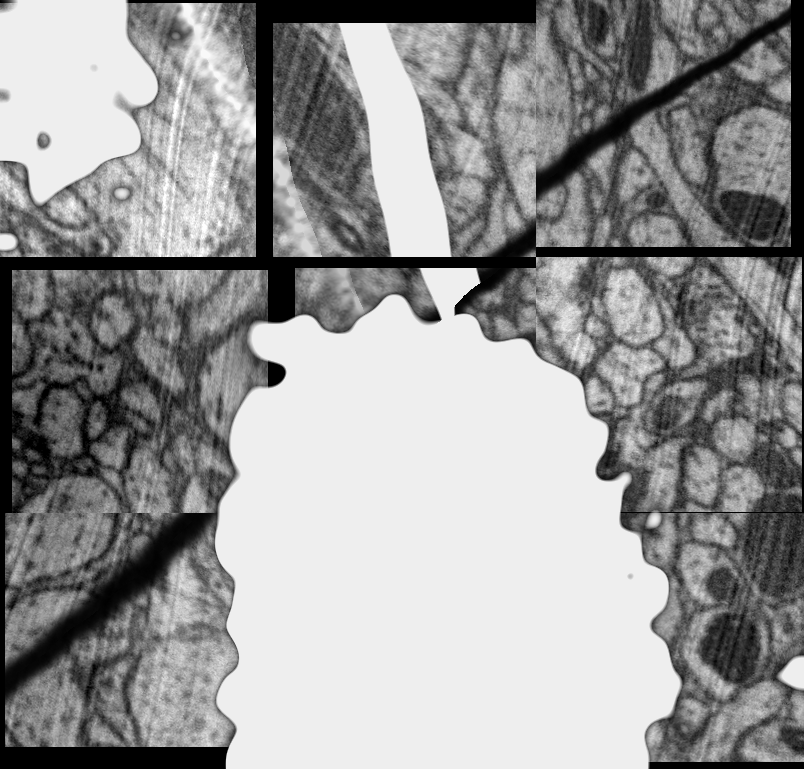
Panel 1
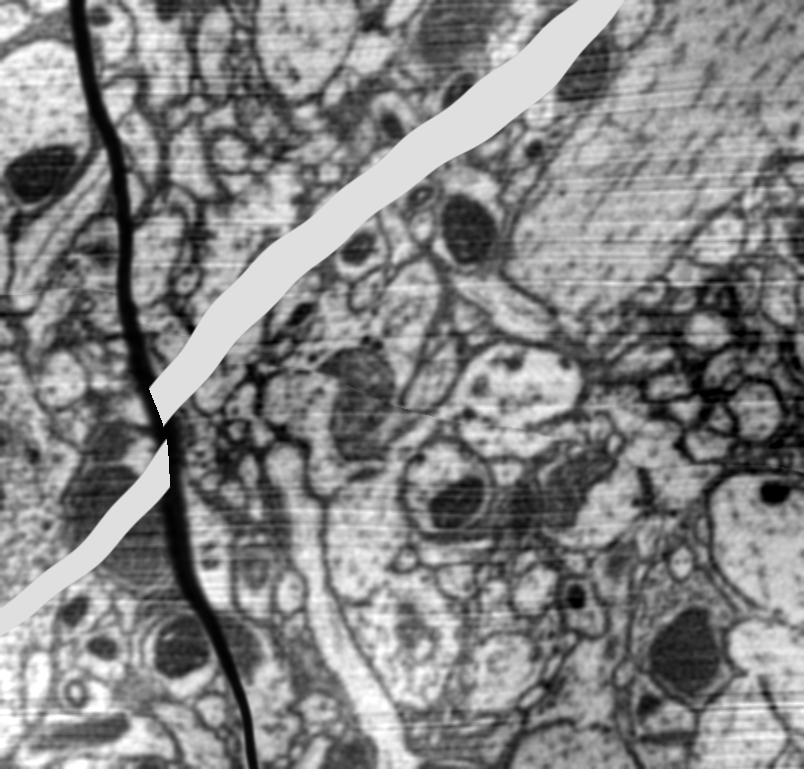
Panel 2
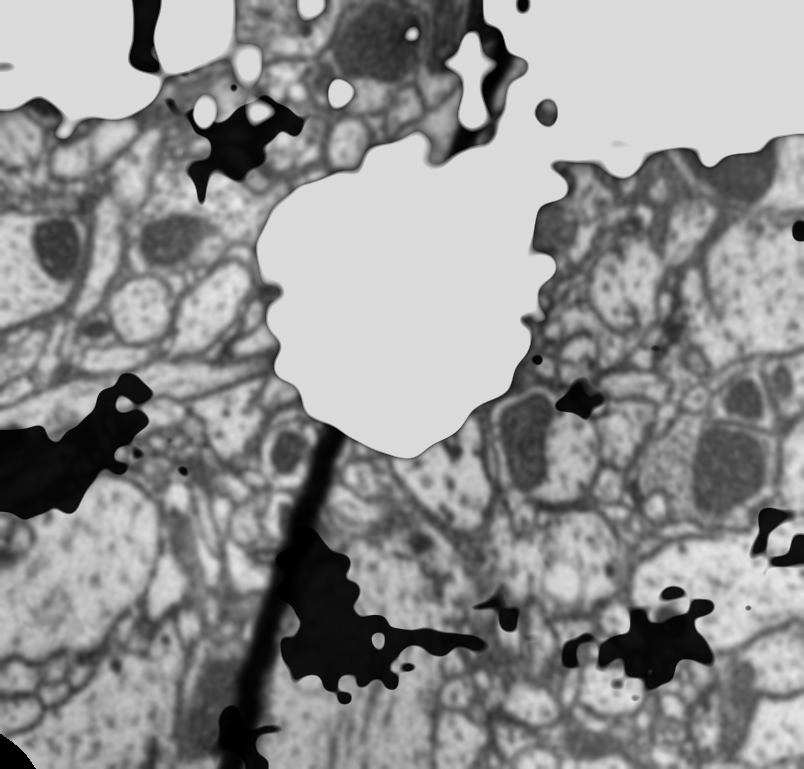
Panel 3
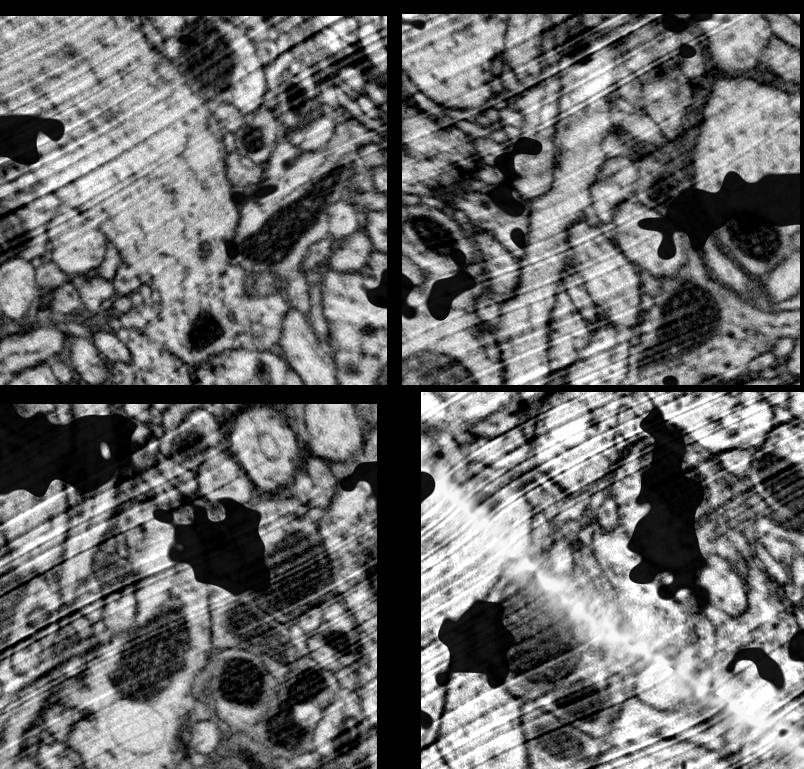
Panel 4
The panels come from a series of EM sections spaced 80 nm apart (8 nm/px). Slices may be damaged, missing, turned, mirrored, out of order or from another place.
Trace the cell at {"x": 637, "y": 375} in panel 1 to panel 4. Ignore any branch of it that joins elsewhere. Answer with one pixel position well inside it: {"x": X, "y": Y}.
{"x": 596, "y": 373}

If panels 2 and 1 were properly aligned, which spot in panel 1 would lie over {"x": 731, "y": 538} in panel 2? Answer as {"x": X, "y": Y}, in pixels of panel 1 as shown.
{"x": 94, "y": 513}

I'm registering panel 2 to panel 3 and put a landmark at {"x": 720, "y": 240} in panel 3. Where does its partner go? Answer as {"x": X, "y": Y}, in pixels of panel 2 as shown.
{"x": 522, "y": 767}

